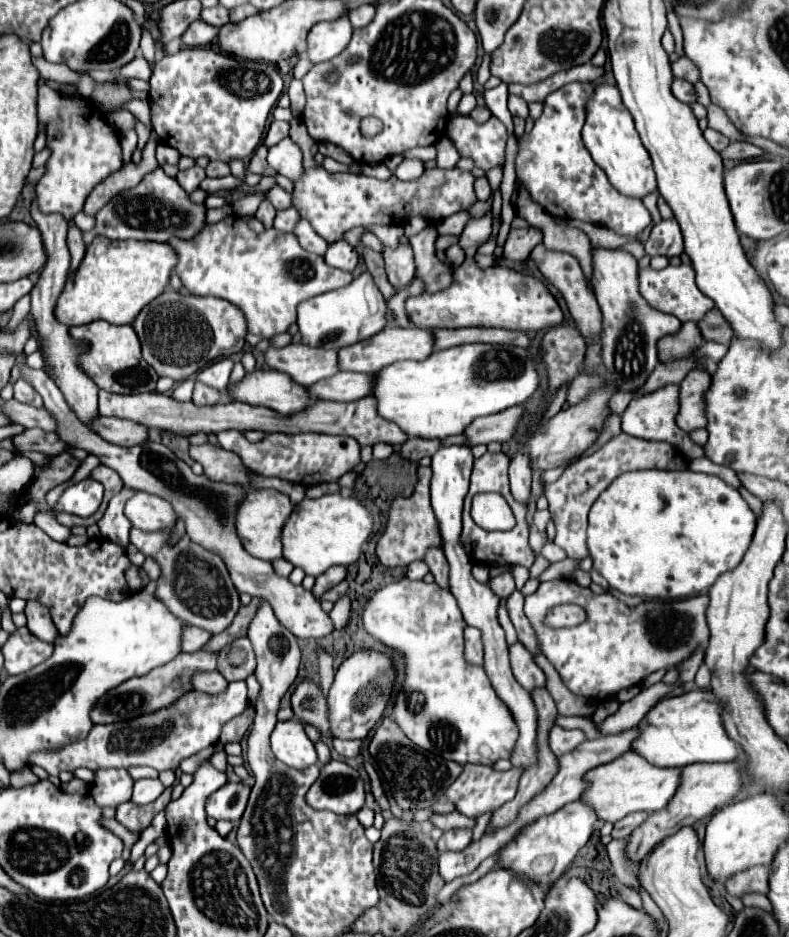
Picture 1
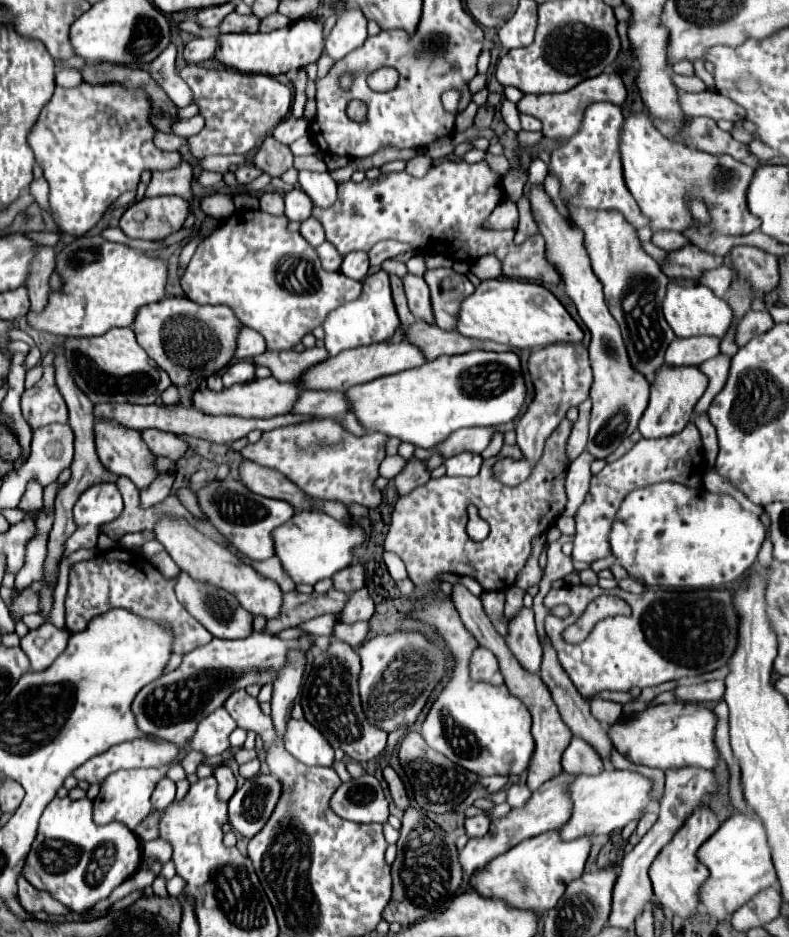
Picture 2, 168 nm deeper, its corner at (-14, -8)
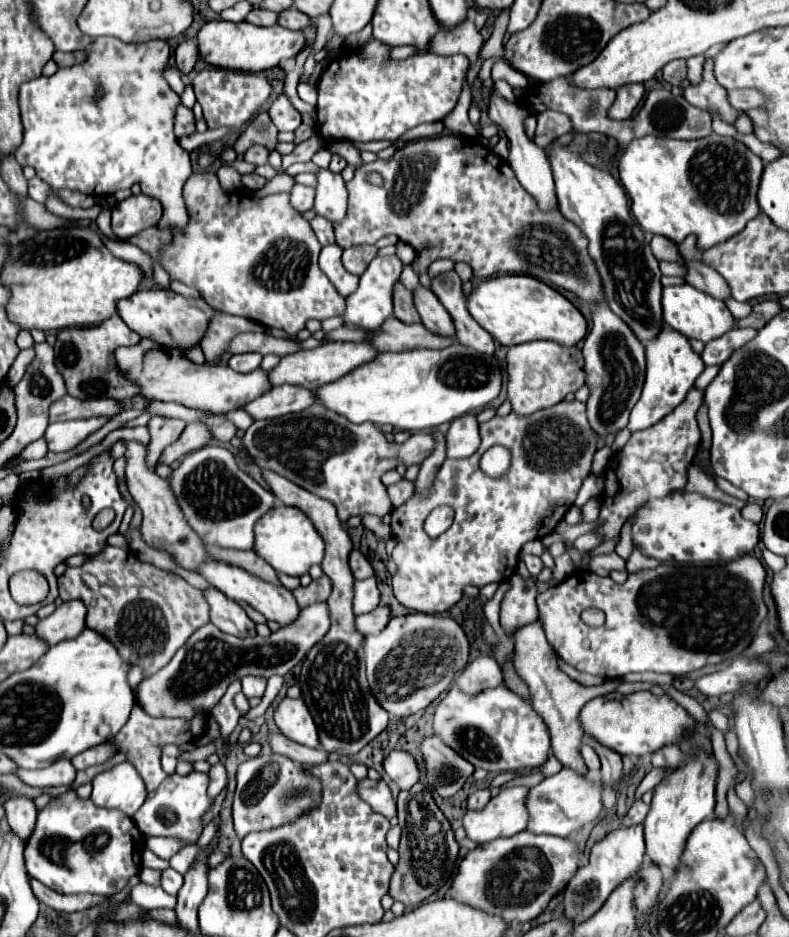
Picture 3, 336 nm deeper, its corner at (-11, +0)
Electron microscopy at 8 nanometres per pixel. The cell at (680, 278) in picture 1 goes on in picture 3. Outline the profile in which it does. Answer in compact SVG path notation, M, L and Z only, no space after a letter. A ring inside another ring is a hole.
M684 283L680 287L664 287L664 291L662 291L662 307L664 307L664 321L672 329L680 331L688 339L698 339L702 343L708 343L708 341L724 335L736 323L732 313L728 311L728 307L722 301L706 295L704 291L694 289L688 283Z

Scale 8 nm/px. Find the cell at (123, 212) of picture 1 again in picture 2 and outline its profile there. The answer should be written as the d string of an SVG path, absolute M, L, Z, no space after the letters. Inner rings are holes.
M145 197L121 215L119 227L131 239L163 241L183 227L187 215L189 203L183 197Z

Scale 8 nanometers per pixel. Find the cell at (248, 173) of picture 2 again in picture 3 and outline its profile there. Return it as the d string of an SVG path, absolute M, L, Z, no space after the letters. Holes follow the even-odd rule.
M252 145L246 153L244 153L244 159L248 163L254 163L254 165L266 165L268 163L268 155L270 151L264 147L264 145Z

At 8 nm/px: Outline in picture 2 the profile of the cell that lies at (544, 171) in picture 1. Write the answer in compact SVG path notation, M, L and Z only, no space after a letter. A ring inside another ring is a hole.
M599 101L591 103L585 113L579 129L555 147L551 153L549 173L559 179L561 195L567 197L567 203L573 207L585 209L615 209L623 213L627 223L635 229L649 227L649 217L643 217L635 199L623 181L623 171L619 165L619 121L623 121L623 111L615 103Z

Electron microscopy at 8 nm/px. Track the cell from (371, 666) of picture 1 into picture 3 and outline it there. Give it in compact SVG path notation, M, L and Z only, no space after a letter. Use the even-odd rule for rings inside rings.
M410 613L392 617L388 627L378 635L364 639L368 683L376 701L394 717L408 717L426 709L444 693L458 671L468 663L468 637L452 617Z

